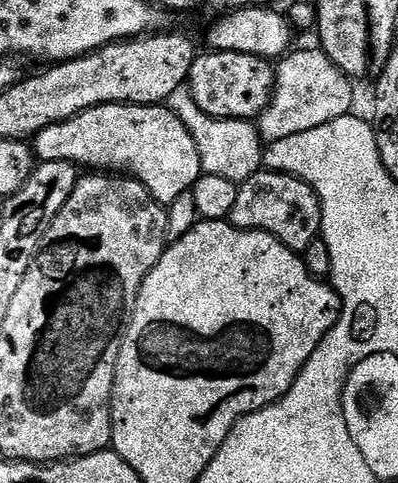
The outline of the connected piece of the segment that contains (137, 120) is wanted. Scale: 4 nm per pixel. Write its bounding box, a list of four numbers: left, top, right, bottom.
[33,105,202,207]

